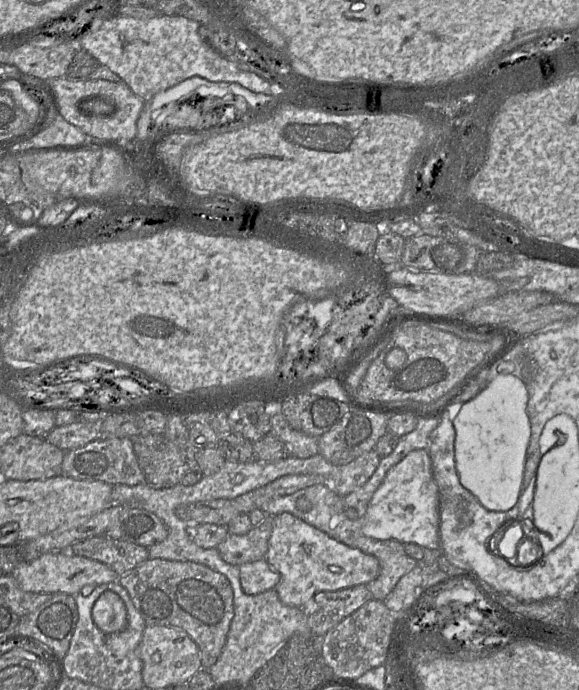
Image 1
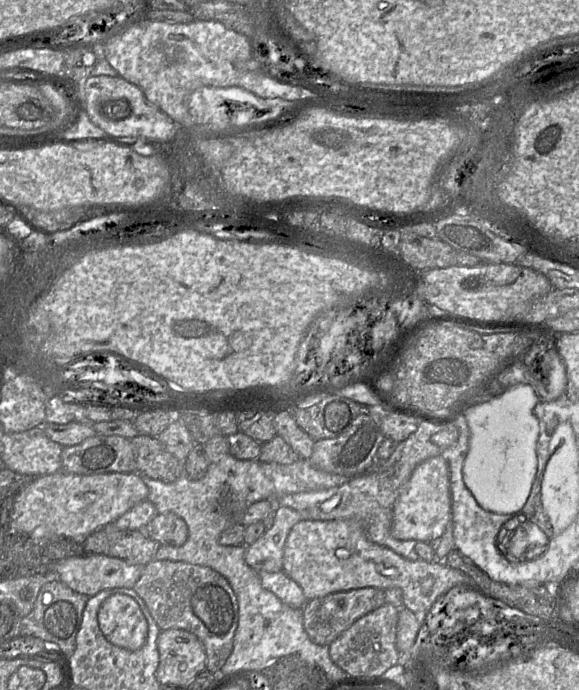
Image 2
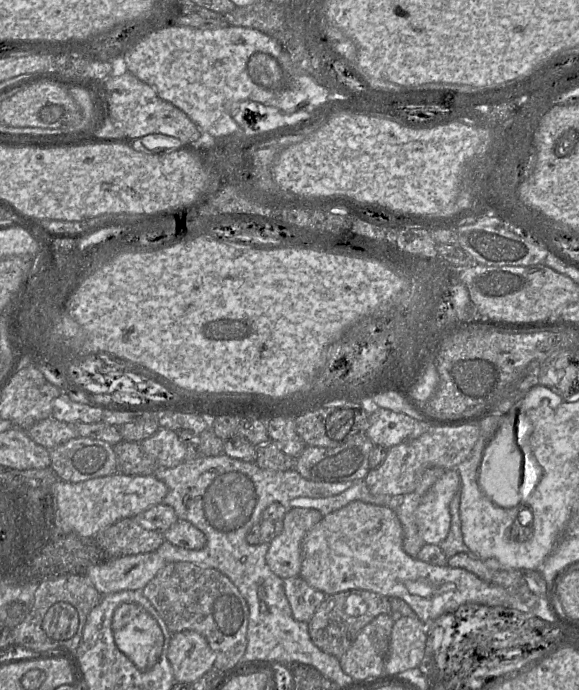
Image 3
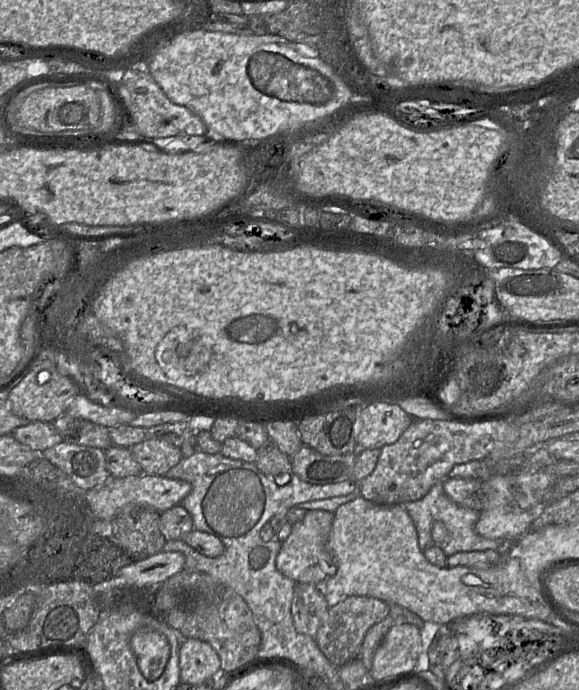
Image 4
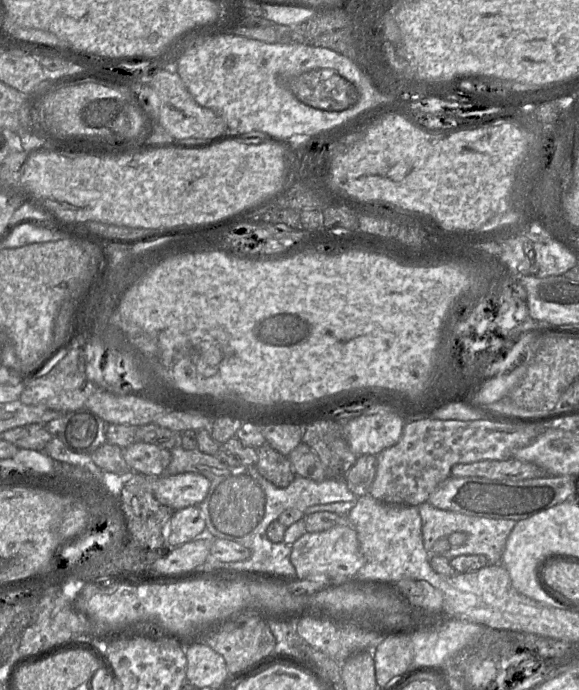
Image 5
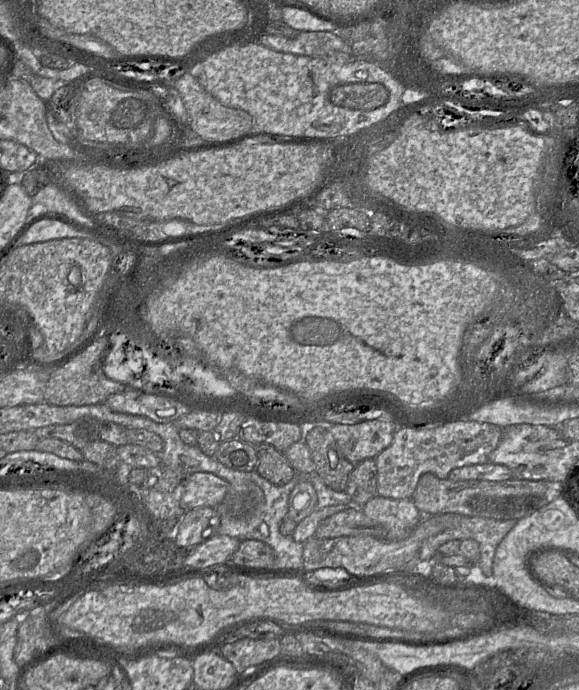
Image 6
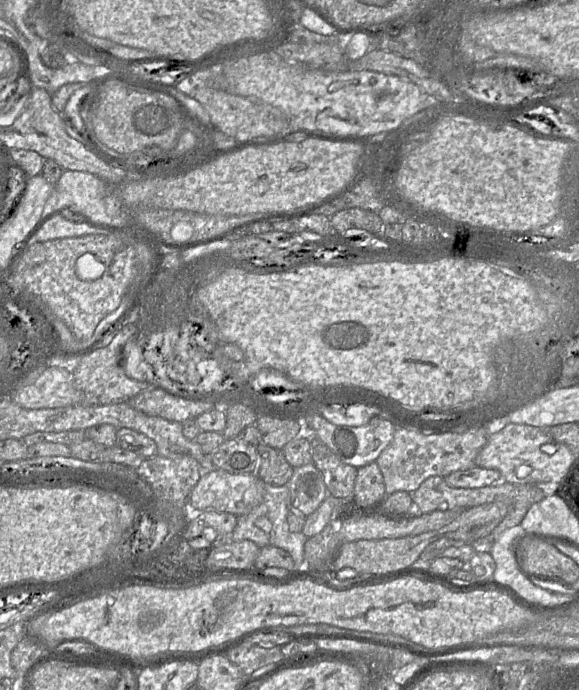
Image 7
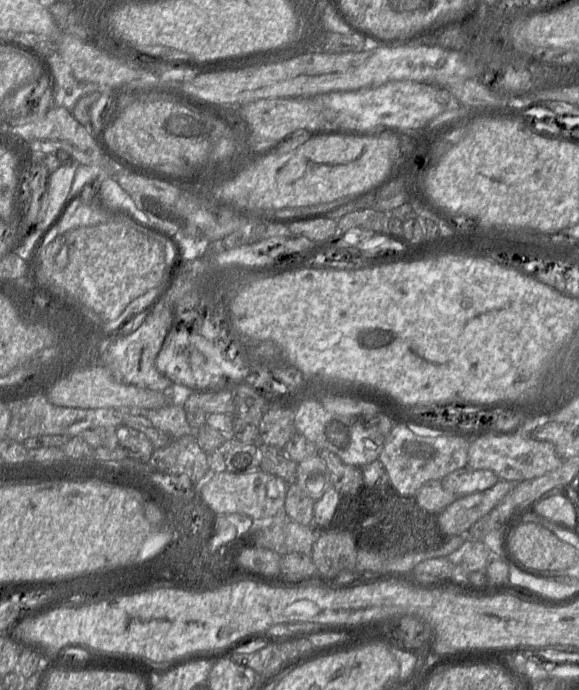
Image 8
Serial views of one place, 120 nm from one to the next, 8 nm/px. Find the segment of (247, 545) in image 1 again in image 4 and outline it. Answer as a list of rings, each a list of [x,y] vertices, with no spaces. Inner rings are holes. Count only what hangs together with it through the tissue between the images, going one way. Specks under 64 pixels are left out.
[[[309,510],[304,519],[292,525],[288,538],[282,542],[276,556],[275,565],[278,571],[297,583],[321,585],[337,572],[337,566],[326,548],[334,513],[326,510]]]

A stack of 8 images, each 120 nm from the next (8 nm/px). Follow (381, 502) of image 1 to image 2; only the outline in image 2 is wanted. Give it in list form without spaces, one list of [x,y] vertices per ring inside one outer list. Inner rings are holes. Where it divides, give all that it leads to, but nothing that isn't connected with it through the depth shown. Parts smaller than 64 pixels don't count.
[[[439,455],[420,463],[412,472],[394,504],[390,533],[397,540],[432,543],[449,527],[451,527],[450,471],[446,460]]]

